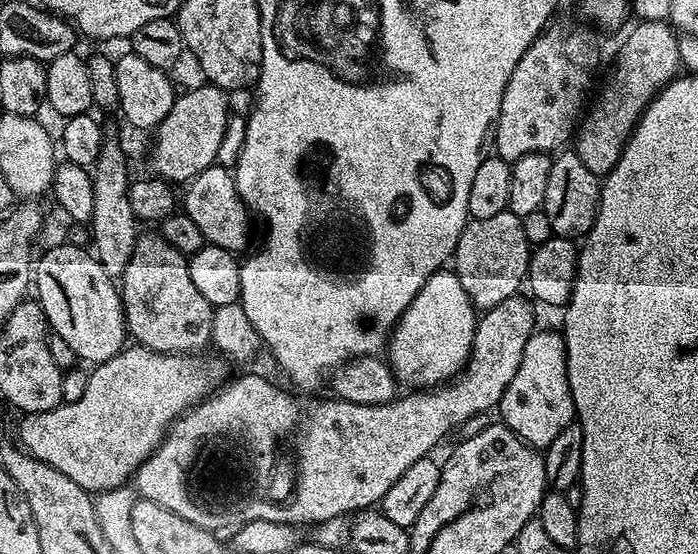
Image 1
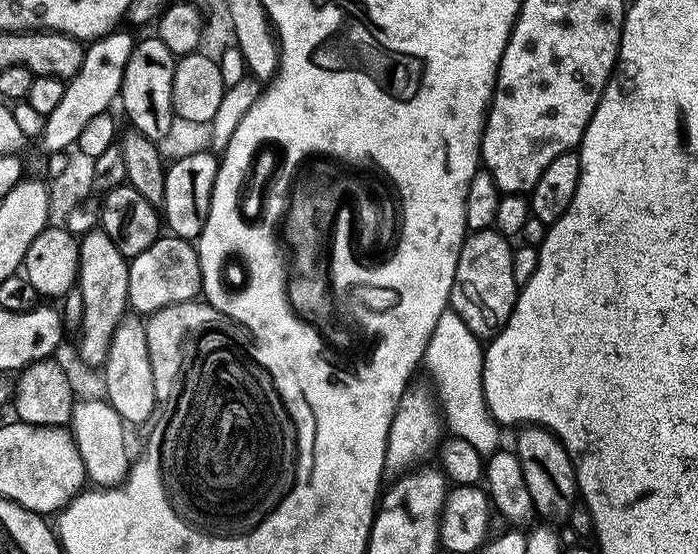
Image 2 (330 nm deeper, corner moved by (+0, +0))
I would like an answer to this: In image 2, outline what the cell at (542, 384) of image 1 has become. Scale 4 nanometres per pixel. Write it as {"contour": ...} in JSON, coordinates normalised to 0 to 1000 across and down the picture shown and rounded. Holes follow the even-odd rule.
{"contour":[[[756,769],[746,780],[751,782],[741,791],[736,814],[745,830],[748,856],[754,863],[754,884],[759,884],[766,930],[781,931],[778,937],[785,942],[812,940],[828,910],[825,845],[819,839],[818,823],[802,792],[784,773]]]}

